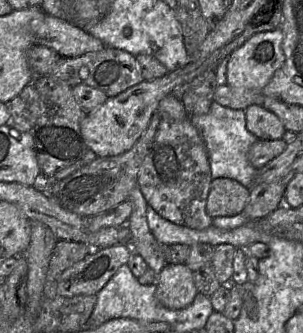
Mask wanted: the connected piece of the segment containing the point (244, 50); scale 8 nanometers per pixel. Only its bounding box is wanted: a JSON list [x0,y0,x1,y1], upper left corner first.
[226,28,284,90]

